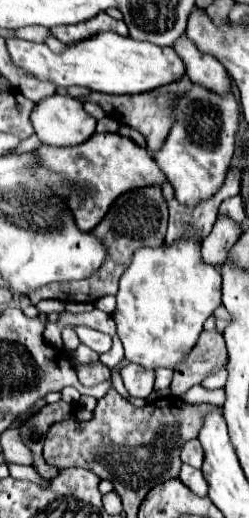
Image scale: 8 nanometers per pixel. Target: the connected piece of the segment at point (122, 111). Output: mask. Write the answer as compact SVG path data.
M183 76L181 80L177 82L171 82L167 86L161 86L161 88L155 88L155 90L149 90L147 94L133 94L133 96L111 96L111 94L95 94L91 92L87 98L79 98L81 102L85 100L91 100L91 102L97 102L105 114L109 118L115 118L119 120L121 124L127 124L135 130L139 130L145 140L147 140L147 150L151 152L157 152L159 146L165 142L167 134L169 134L169 128L171 128L171 122L173 122L173 114L171 114L171 106L175 104L175 98L183 92L187 92L191 88L191 82L187 76Z

